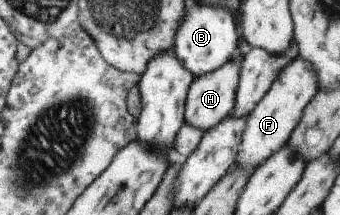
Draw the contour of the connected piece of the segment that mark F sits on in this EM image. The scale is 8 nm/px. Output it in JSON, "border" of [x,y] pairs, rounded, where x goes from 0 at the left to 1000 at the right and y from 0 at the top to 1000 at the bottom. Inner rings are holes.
{"border":[[[871,260],[853,279],[847,302],[838,302],[818,349],[803,367],[788,423],[771,447],[771,460],[747,493],[741,516],[732,516],[726,567],[712,614],[703,688],[691,730],[691,758],[682,781],[694,772],[753,777],[765,767],[776,740],[791,721],[812,712],[829,679],[841,674],[859,605],[874,586],[876,558],[885,549],[894,502],[903,479],[921,456],[921,442],[932,428],[932,340],[915,302],[894,284],[882,260]]]}

